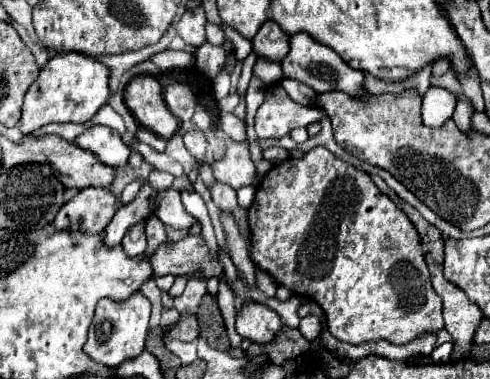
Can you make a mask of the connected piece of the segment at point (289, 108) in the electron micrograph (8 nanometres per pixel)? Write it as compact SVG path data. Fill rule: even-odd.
M272 85L266 91L266 101L256 113L254 129L260 139L280 139L294 127L308 127L322 121L324 113L316 105L294 103L280 85Z

